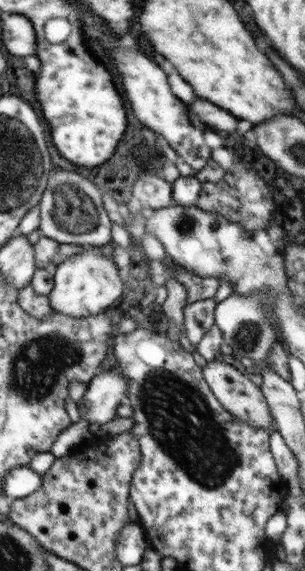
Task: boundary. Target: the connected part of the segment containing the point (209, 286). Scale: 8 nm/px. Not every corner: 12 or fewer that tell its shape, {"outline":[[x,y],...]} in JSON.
{"outline":[[171,257],[162,263],[181,272],[175,279],[187,290],[187,305],[214,299],[221,280],[182,273]]}

